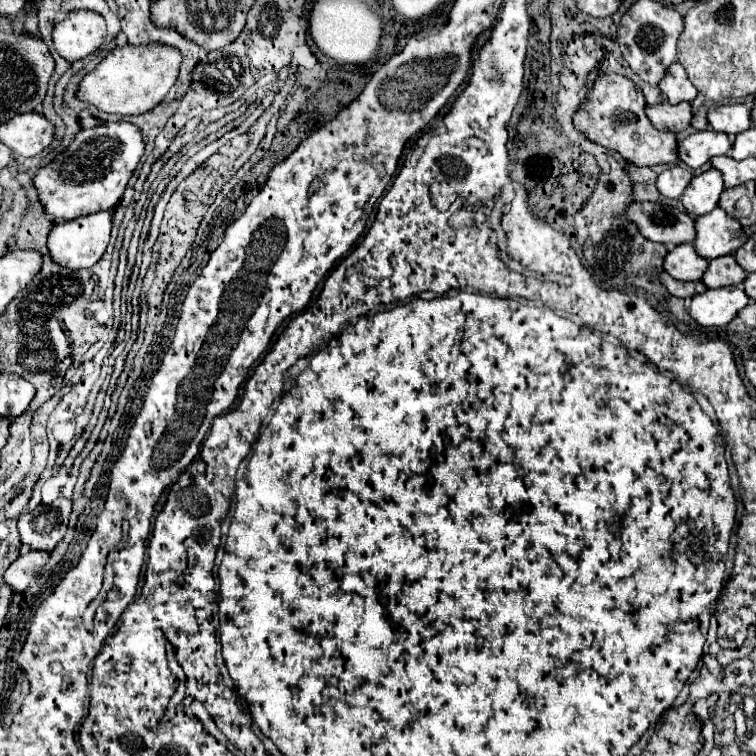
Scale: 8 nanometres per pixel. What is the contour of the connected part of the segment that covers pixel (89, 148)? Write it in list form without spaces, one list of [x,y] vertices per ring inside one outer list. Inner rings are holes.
[[[126,120],[104,122],[96,128],[82,130],[64,154],[36,172],[34,184],[44,210],[52,218],[64,220],[74,220],[100,210],[112,210],[120,204],[126,184],[144,154],[144,146],[140,128]]]

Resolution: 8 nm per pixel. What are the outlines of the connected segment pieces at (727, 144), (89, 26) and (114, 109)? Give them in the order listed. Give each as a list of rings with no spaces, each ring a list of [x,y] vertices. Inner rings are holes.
[[[716,130],[694,132],[680,142],[680,160],[690,168],[700,168],[710,162],[714,156],[728,154],[732,148],[732,140],[728,134]]]
[[[74,10],[54,26],[52,40],[62,58],[76,62],[104,44],[106,22],[98,12]]]
[[[142,44],[114,48],[108,56],[82,78],[78,98],[112,114],[144,114],[166,98],[180,74],[182,56],[178,48],[166,44]]]

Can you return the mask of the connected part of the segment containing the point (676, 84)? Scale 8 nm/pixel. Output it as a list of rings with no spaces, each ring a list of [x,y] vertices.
[[[674,62],[668,68],[668,74],[664,76],[664,80],[660,82],[660,90],[664,92],[666,100],[670,104],[680,104],[680,102],[692,102],[698,96],[698,90],[694,88],[694,84],[688,80],[688,74],[684,72],[684,68]]]

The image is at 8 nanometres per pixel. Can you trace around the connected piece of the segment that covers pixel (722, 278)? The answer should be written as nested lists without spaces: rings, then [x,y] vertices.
[[[720,256],[714,258],[702,278],[702,282],[708,288],[724,288],[724,286],[736,286],[744,282],[744,268],[740,268],[740,264],[736,264],[734,256]]]

